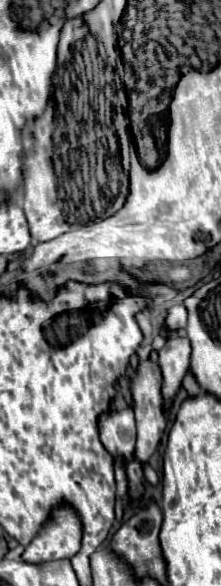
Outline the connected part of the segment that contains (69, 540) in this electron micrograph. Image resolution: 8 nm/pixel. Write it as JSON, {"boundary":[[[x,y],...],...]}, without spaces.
{"boundary":[[[56,508],[48,524],[26,546],[22,560],[30,564],[68,560],[80,550],[80,538],[82,538],[82,528],[74,510]]]}

